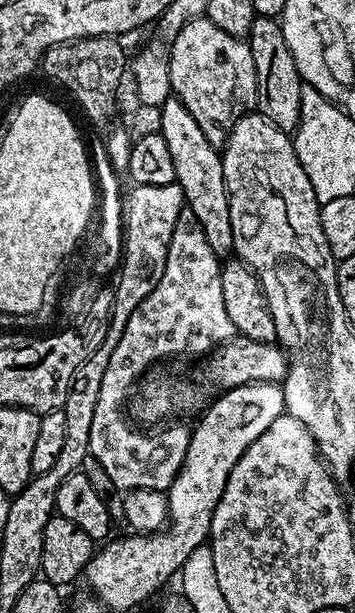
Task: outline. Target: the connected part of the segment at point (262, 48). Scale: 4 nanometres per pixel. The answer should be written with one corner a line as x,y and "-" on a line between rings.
257,17
246,35
248,47
254,56
254,72
256,73
255,109
270,124
274,124
285,132
295,131
300,119
300,87
302,79
294,64
294,56
290,56
290,48
286,48
286,40
282,36
282,28
275,18

